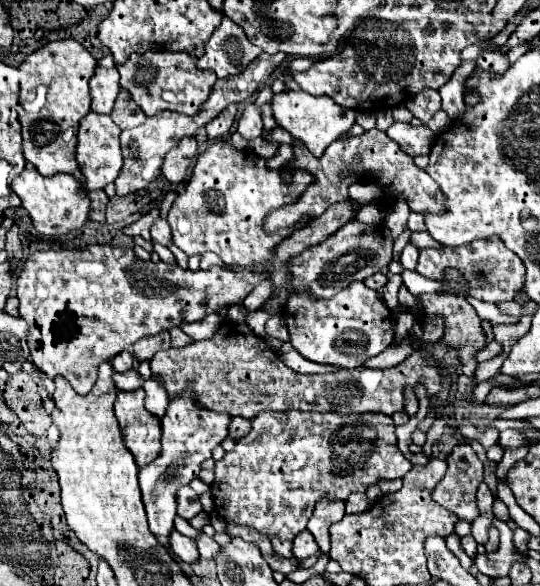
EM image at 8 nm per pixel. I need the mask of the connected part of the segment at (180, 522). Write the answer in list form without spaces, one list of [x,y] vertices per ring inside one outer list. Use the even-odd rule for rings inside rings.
[[[175,518],[175,530],[177,532],[181,532],[181,534],[185,534],[185,536],[189,536],[189,538],[193,538],[193,540],[197,540],[203,532],[201,530],[195,530],[187,520],[183,520],[183,518]]]

